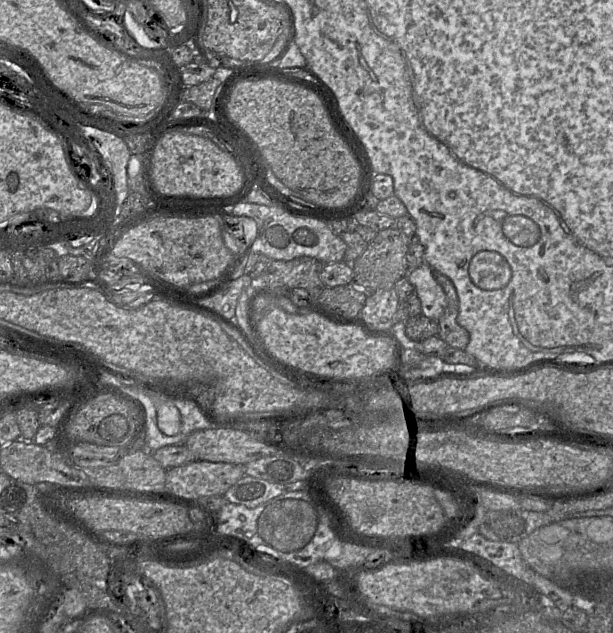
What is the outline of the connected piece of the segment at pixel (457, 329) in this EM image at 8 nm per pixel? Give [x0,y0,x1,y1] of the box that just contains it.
[434,271,469,349]

